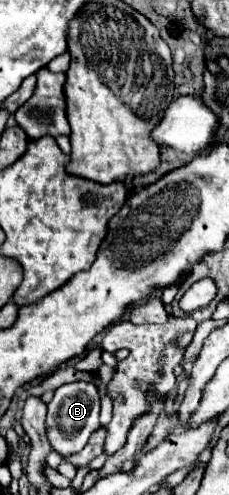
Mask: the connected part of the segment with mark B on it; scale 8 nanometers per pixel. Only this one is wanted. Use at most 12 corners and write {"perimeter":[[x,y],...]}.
{"perimeter":[[67,383],[47,405],[47,439],[65,457],[101,427],[97,387]]}

